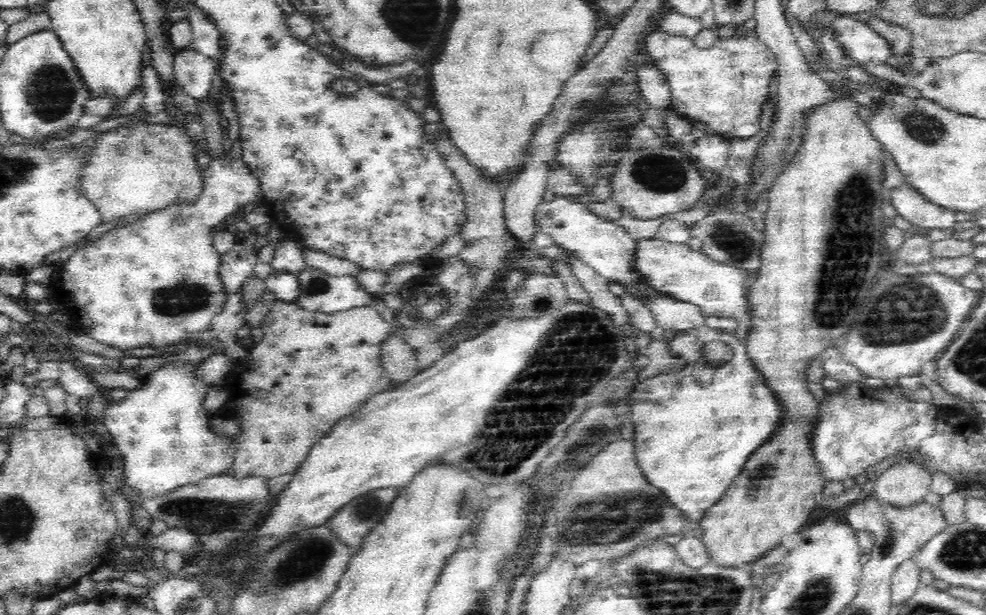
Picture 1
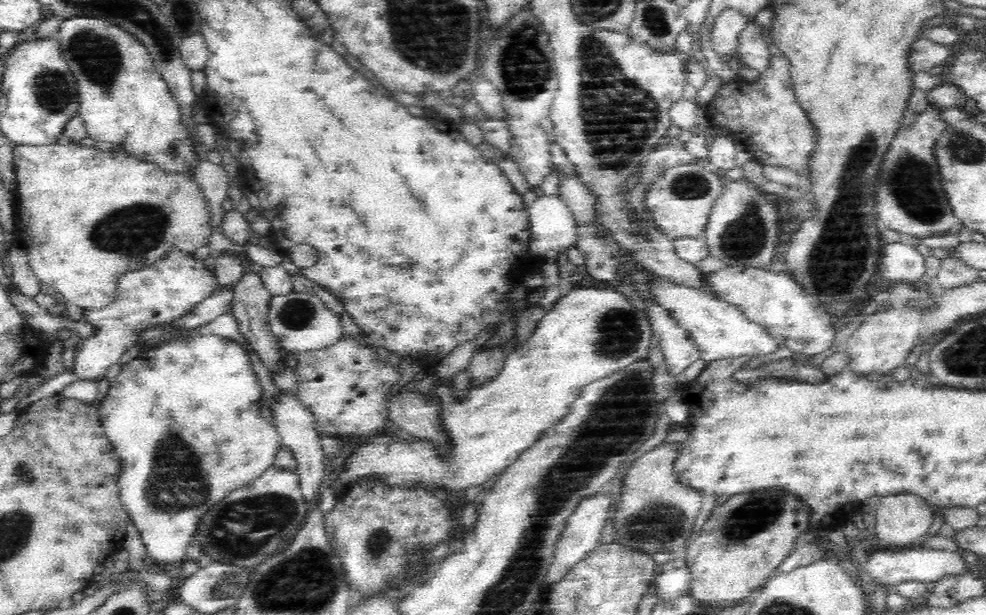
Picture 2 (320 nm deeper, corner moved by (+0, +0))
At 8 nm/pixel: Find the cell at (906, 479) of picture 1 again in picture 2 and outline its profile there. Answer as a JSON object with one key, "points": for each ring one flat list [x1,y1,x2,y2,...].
{"points":[[898,493,881,496,876,506,875,541,892,549,916,546,928,532,934,518,933,506,920,495]]}

